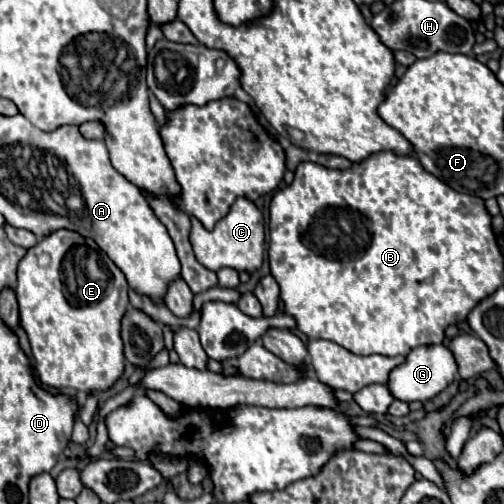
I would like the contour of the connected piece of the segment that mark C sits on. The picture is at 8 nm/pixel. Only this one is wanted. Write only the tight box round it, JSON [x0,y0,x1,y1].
[190,197,264,273]

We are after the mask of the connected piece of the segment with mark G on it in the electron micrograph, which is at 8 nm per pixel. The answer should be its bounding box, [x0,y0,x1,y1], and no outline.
[388,345,456,403]

